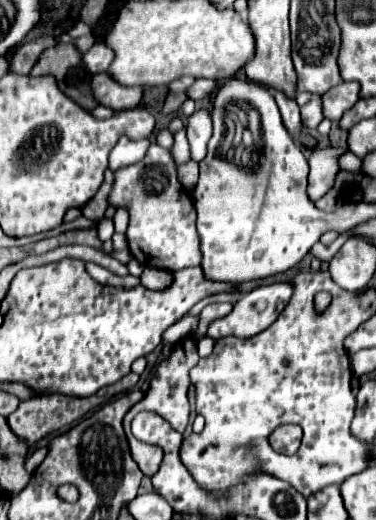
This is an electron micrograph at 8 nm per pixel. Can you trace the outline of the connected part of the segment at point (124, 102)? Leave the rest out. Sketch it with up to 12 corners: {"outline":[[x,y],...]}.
{"outline":[[92,77],[94,97],[114,111],[138,107],[144,89]]}

